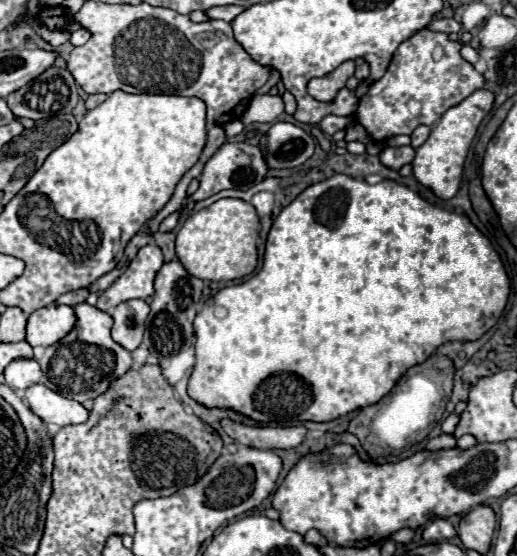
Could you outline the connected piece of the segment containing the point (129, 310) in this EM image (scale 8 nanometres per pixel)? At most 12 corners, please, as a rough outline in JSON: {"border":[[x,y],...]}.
{"border":[[130,299],[110,311],[112,337],[134,351],[142,343],[150,307]]}

